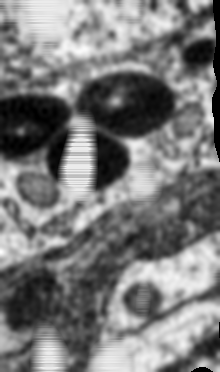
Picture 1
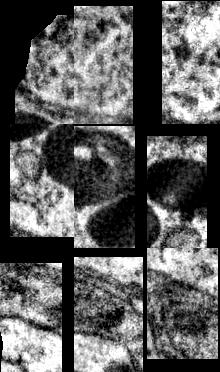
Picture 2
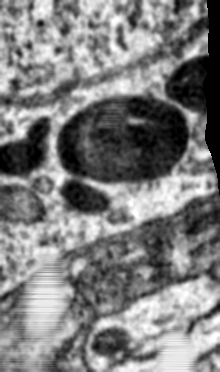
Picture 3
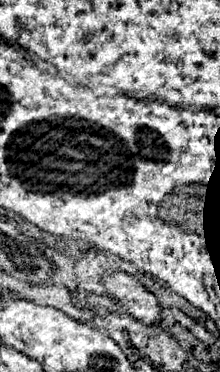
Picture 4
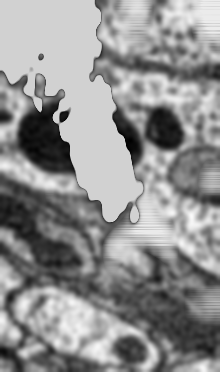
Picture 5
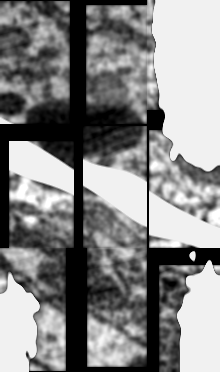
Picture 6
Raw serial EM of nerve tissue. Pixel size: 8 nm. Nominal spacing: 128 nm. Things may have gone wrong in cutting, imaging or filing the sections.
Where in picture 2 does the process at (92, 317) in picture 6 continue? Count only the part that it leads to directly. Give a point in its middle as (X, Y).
(83, 362)

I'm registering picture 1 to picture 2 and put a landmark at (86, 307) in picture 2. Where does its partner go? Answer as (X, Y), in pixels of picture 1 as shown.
(138, 236)

